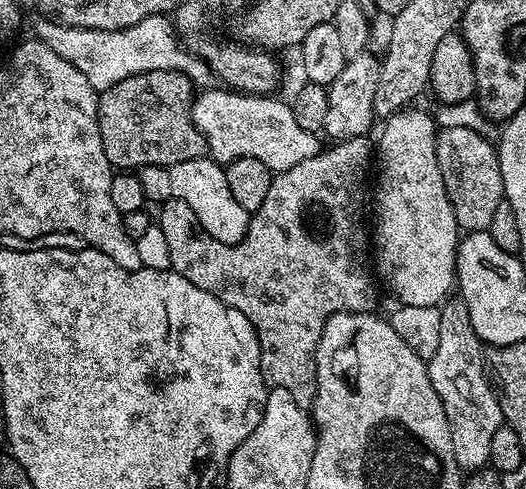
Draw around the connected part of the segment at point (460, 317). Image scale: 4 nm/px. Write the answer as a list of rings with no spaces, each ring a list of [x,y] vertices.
[[[455,297],[439,307],[441,313],[441,345],[437,345],[437,353],[427,363],[429,381],[433,381],[433,389],[437,397],[441,397],[445,417],[449,421],[449,429],[453,437],[453,457],[457,457],[460,472],[470,473],[486,468],[489,464],[489,448],[493,446],[493,433],[504,426],[503,410],[499,404],[498,394],[489,378],[485,366],[485,347],[479,342],[473,329],[473,321],[469,321],[469,309],[462,299]]]

